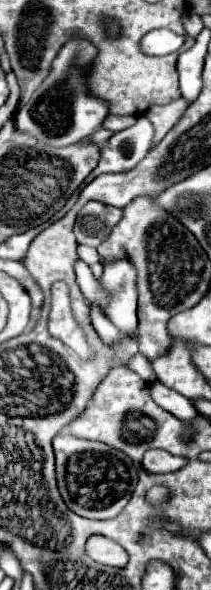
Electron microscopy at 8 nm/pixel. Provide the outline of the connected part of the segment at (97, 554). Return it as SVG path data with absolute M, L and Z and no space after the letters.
M99 535L91 537L87 541L87 555L101 565L119 567L119 569L127 565L127 553L107 537L99 537Z

